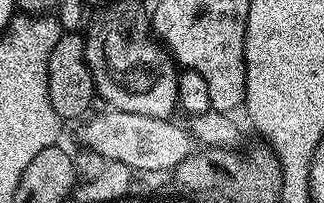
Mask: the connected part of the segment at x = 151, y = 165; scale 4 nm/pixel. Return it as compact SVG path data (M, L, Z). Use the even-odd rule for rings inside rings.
M108 108L106 112L99 113L96 117L88 116L82 122L84 125L79 129L78 143L82 148L97 151L97 155L101 155L106 161L125 163L140 174L159 173L162 169L174 170L175 166L193 152L192 134L188 130L187 134L181 126L174 125L174 120L112 108Z

